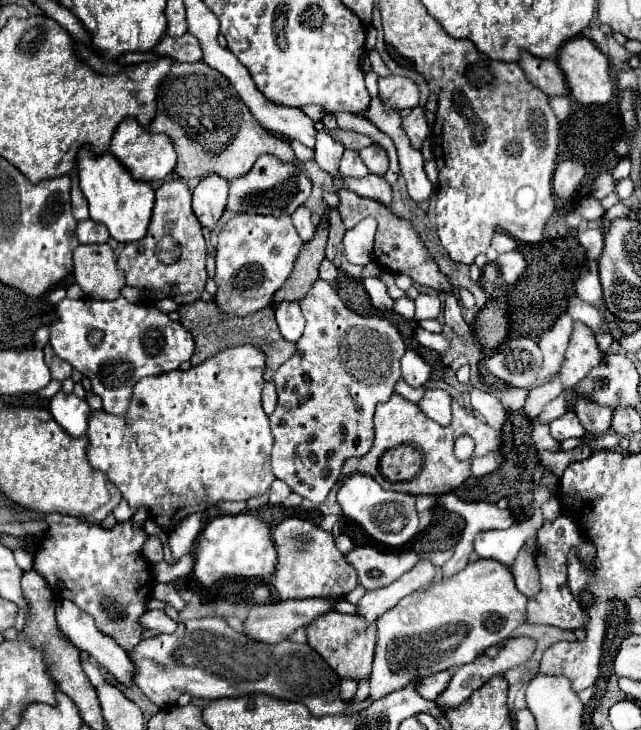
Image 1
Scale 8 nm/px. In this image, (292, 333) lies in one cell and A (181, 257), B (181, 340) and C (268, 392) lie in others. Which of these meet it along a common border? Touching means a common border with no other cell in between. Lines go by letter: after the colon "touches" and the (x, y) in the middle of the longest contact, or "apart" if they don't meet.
A: apart
B: apart
C: apart

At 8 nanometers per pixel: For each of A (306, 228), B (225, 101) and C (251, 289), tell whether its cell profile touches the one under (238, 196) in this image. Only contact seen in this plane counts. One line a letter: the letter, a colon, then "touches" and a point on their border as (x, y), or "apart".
A: touches (296, 208)
B: touches (258, 158)
C: touches (263, 214)

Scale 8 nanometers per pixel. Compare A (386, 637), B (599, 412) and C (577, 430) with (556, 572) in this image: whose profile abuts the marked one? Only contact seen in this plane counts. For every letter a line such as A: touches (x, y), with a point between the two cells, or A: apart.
A: touches (526, 609)
B: apart
C: apart

